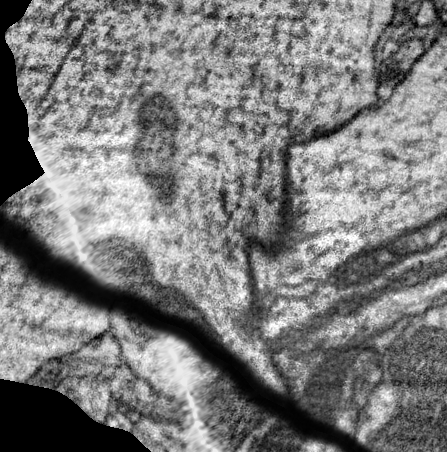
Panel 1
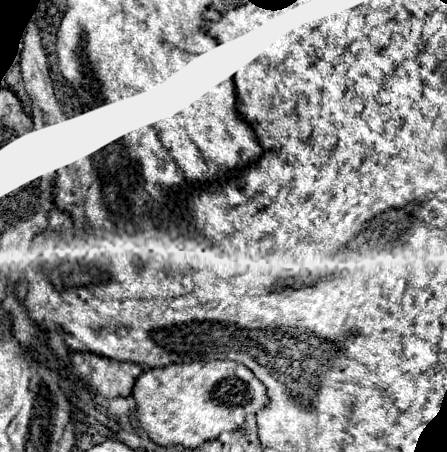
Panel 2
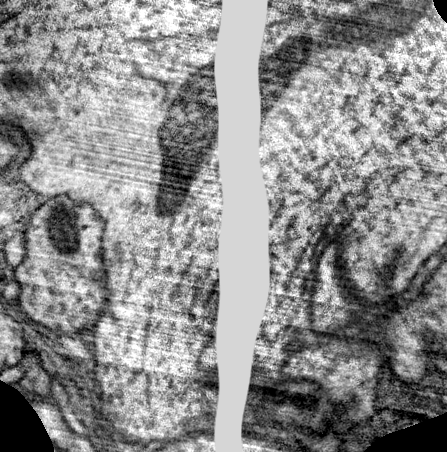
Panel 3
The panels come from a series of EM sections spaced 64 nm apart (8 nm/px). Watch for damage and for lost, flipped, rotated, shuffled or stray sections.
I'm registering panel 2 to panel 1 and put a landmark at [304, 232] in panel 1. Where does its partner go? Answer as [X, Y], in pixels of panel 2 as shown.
[196, 184]

